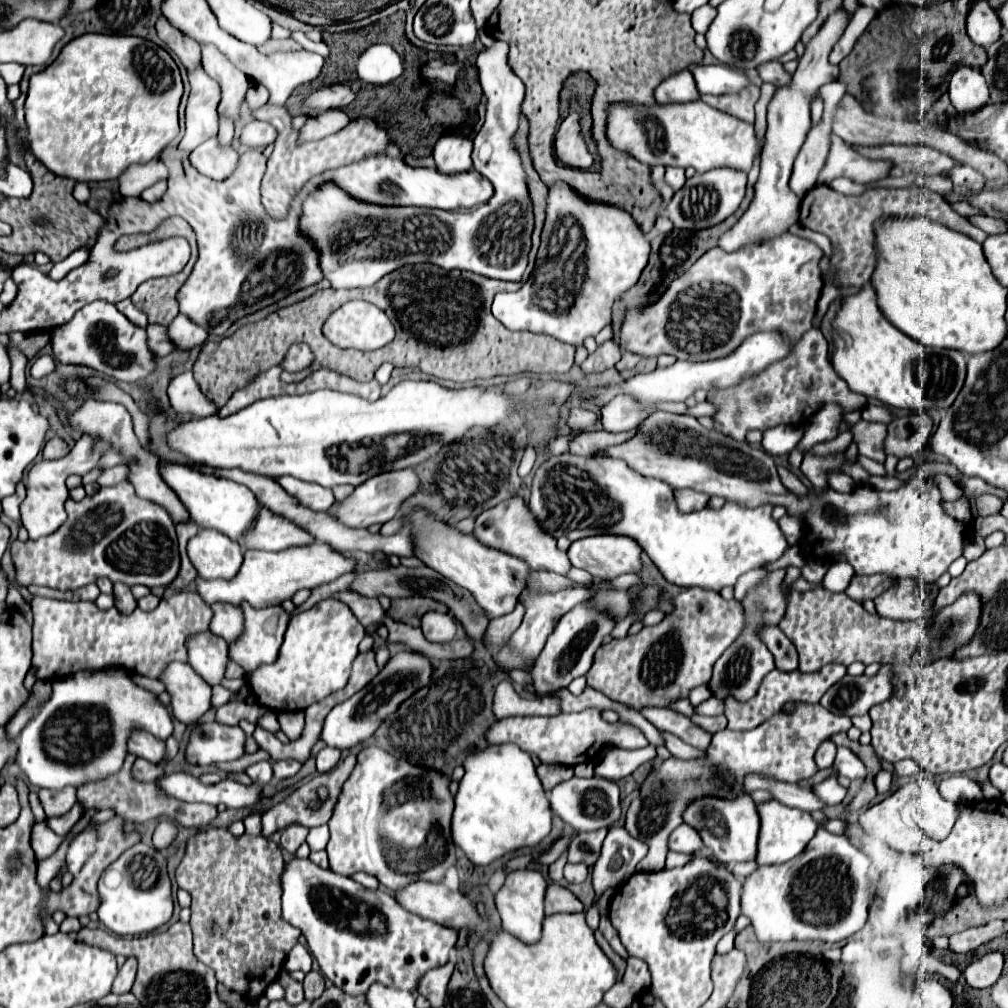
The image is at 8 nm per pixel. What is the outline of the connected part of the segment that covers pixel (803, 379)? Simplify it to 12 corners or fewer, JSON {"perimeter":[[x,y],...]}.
{"perimeter":[[805,332],[787,358],[751,382],[707,394],[715,430],[803,424],[828,403],[867,398],[827,362],[827,340]]}

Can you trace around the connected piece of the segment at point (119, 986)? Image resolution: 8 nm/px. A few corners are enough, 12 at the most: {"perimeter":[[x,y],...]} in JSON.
{"perimeter":[[129,956],[121,966],[111,992],[129,992],[135,982],[137,958]]}

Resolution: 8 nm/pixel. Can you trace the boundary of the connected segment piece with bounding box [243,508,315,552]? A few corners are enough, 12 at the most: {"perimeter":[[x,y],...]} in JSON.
{"perimeter":[[263,508],[259,526],[243,538],[247,548],[287,550],[315,536]]}

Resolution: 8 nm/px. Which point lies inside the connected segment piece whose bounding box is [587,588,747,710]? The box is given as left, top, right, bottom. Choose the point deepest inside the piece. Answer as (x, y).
(661, 664)

